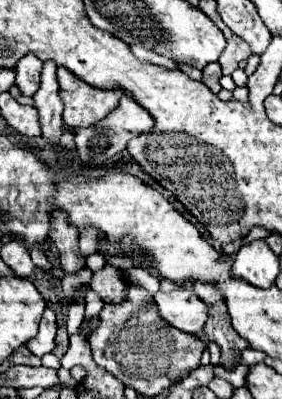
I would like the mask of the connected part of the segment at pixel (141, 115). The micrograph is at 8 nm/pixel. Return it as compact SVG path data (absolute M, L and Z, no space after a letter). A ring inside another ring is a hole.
M124 95L124 97L120 99L120 105L116 107L116 111L112 111L106 119L98 121L98 123L92 125L92 127L76 129L74 143L76 143L76 149L78 149L78 157L80 157L82 163L100 165L100 163L108 161L110 157L114 157L116 153L124 151L124 149L126 149L126 143L128 143L132 137L150 131L152 125L154 125L154 119L150 117L150 113L144 111L142 107L138 107L138 103L134 103L134 99L130 99L130 97Z

